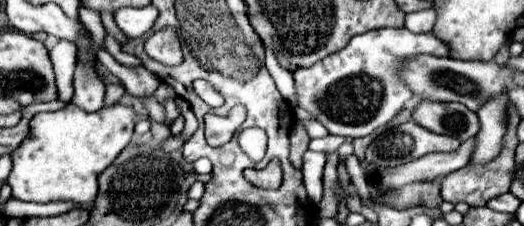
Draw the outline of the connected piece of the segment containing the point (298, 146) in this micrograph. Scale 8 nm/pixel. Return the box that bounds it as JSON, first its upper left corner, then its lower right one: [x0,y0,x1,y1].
[289,125,309,169]

